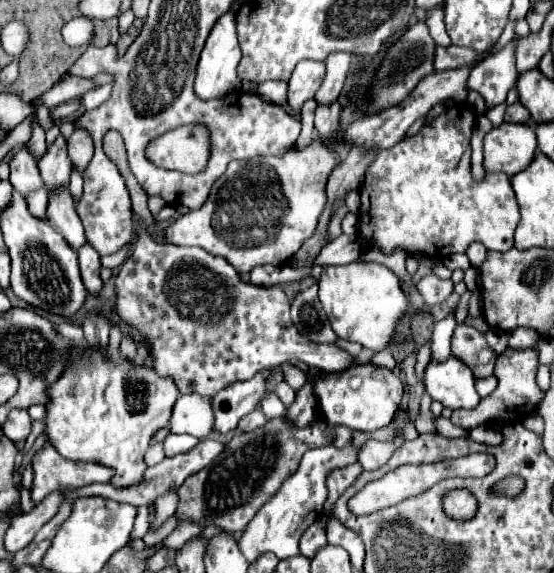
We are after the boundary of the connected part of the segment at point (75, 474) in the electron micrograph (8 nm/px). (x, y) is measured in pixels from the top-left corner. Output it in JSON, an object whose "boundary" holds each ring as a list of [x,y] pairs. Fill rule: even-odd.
{"boundary":[[[50,443],[44,445],[32,459],[34,469],[34,485],[32,499],[38,503],[42,497],[54,491],[78,489],[90,483],[108,483],[114,471],[110,467],[102,467],[96,463],[74,463],[66,461]]]}

